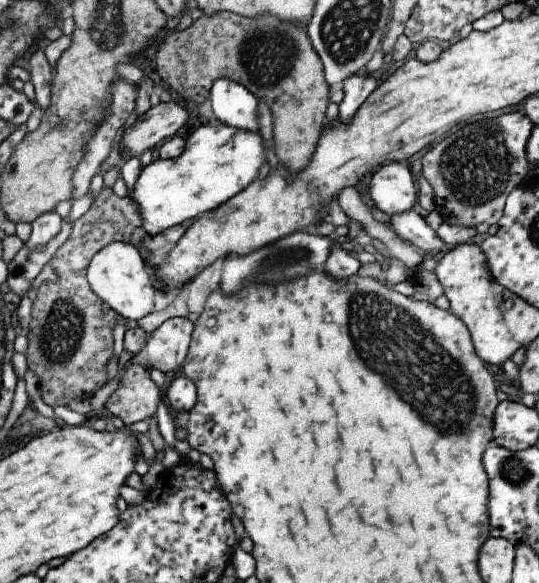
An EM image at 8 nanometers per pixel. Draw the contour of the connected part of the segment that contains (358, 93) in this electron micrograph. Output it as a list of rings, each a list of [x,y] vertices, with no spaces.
[[[364,71],[346,76],[341,83],[344,97],[339,103],[339,120],[350,121],[377,85],[376,79]]]

